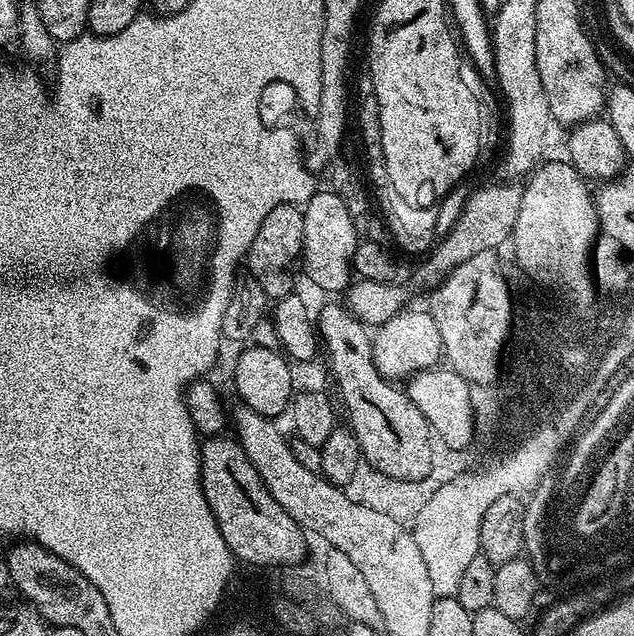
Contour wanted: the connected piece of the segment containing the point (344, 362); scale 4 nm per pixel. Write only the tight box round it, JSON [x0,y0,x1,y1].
[314,304,434,482]

